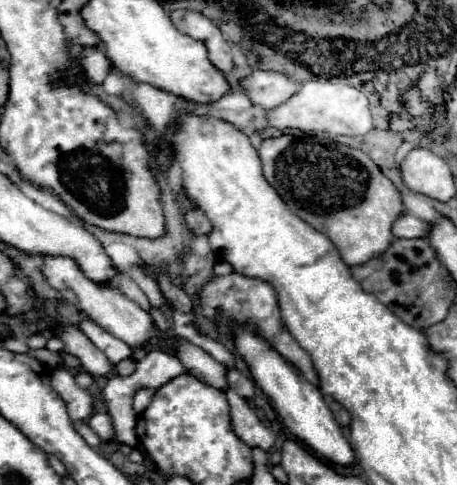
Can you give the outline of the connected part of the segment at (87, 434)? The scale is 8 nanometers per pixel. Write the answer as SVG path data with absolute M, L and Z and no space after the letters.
M82 423L82 425L78 427L78 433L82 435L82 439L84 439L90 447L94 447L94 449L96 449L96 447L100 445L100 437L98 437L98 435L96 435L96 433L86 425L86 423Z

